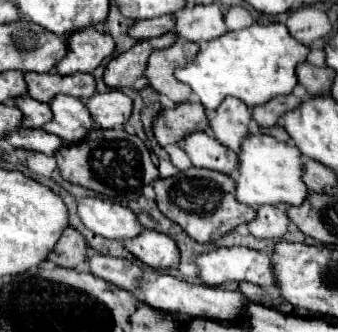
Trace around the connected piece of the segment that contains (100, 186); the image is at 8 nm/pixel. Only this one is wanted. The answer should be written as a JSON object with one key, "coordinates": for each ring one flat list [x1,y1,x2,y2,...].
{"coordinates":[[124,128,94,130,88,134,88,140,60,148,56,152,56,160,62,178,98,194,104,194,112,200,120,200,122,204,138,200,142,196,142,186,158,180,158,168,152,164,148,146,138,136,122,130]]}

